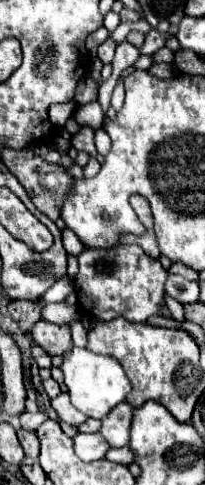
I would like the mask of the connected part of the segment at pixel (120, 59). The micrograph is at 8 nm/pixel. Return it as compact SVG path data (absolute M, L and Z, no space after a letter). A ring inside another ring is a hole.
M128 42L118 44L116 56L114 56L114 60L112 60L112 68L114 68L114 70L112 70L112 76L110 76L110 78L118 80L118 76L122 74L122 70L130 68L130 66L138 60L138 56L140 56L140 52L138 52L136 46L132 46L132 44L128 44Z

